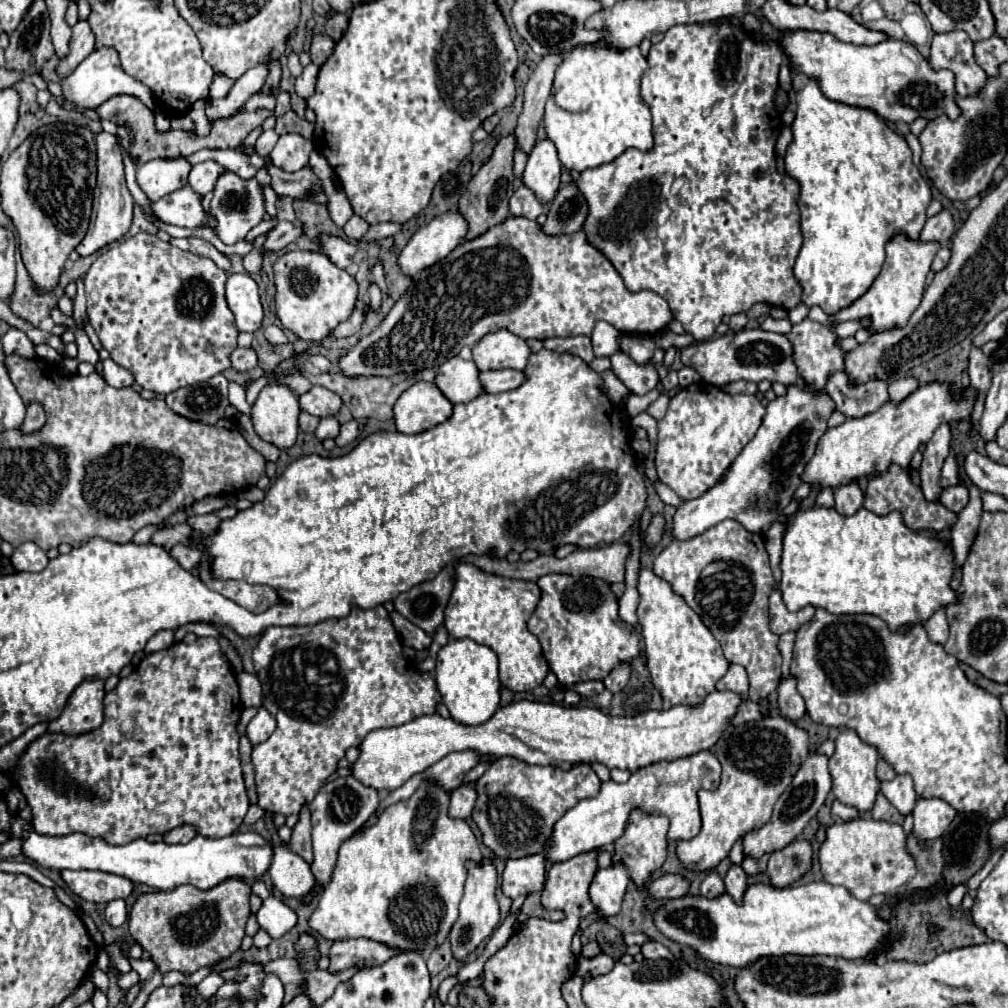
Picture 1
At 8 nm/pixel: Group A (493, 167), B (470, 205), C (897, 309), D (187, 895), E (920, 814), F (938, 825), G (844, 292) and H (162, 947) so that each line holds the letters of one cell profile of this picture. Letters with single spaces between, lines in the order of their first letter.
A B
C
D H
E F
G

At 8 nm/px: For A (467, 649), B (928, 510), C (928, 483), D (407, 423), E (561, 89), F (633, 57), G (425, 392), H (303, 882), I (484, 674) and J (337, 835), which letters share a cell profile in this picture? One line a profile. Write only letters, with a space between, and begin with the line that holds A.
A I
B
C
D G
E F
H
J

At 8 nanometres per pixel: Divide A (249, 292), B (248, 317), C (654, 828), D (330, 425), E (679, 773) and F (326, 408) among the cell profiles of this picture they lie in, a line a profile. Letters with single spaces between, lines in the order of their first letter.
A B
C
D
E
F

